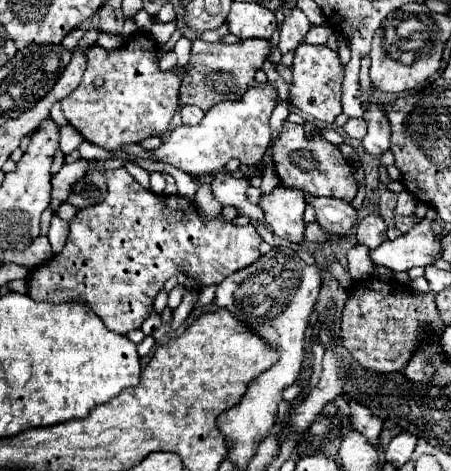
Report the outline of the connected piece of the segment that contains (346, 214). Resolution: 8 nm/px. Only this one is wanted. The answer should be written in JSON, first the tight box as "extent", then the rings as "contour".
{"extent":[311,198,357,236],"contour":[[[313,198],[311,204],[317,212],[317,222],[329,234],[345,236],[353,230],[357,222],[357,210],[353,210],[351,204],[337,198]]]}

